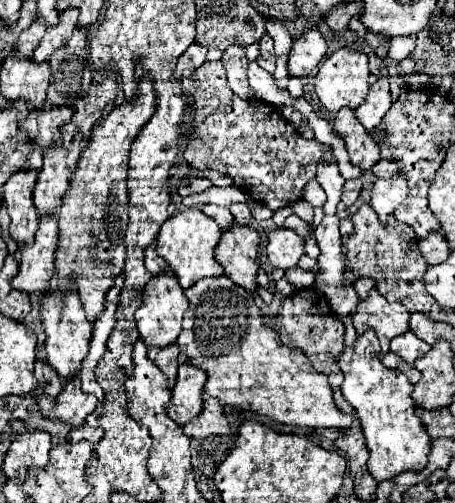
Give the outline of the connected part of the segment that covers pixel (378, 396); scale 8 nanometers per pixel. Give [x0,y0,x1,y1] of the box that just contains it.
[338,331,432,483]

